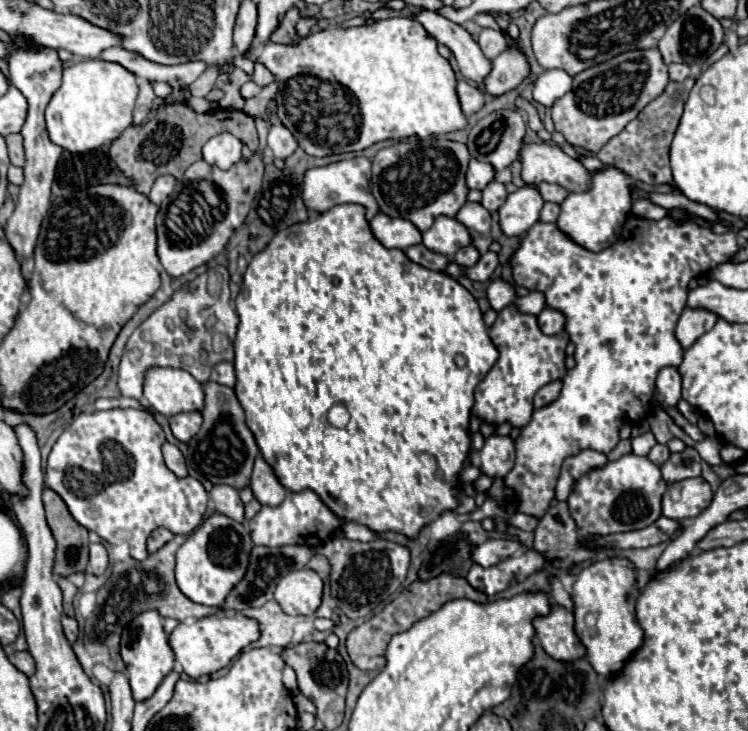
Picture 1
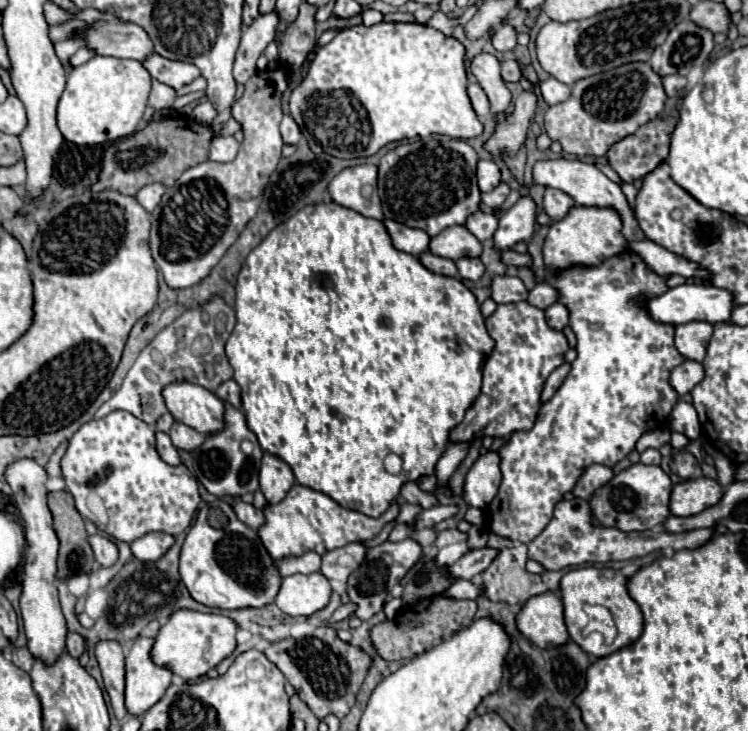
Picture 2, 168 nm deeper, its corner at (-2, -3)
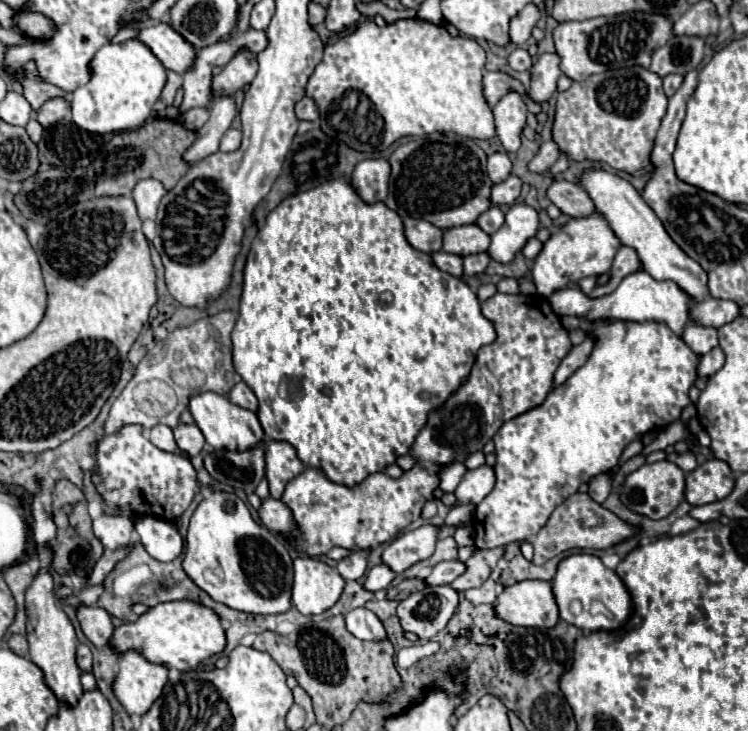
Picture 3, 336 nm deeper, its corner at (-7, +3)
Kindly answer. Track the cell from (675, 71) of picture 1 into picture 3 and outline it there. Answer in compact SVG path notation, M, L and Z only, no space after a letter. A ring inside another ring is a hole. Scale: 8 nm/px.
M667 75L667 77L663 77L663 89L665 89L665 95L671 97L671 95L679 89L681 83L683 83L683 75Z

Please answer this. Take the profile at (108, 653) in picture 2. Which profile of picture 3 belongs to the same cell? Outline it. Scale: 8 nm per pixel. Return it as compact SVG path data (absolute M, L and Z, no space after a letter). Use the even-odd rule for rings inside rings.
M81 605L77 607L77 619L81 631L95 647L109 647L113 635L113 623L105 609L95 605Z

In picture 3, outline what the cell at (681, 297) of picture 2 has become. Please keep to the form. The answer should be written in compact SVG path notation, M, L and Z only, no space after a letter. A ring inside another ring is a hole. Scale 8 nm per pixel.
M637 271L627 275L619 287L603 297L587 297L579 287L567 287L549 297L549 303L553 311L563 317L563 315L573 315L579 317L585 323L593 323L599 319L605 321L635 321L635 323L645 323L645 321L657 321L657 323L667 323L675 335L681 335L685 325L687 325L687 309L689 309L689 295L681 291L673 281L655 281L649 273Z

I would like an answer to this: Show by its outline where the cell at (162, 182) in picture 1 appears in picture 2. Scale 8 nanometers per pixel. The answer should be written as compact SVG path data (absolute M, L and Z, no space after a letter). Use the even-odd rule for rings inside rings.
M152 183L152 185L142 187L142 189L138 191L136 199L138 199L138 203L140 203L146 211L152 211L152 209L160 203L160 199L162 199L164 193L166 193L166 187L164 187L162 183Z

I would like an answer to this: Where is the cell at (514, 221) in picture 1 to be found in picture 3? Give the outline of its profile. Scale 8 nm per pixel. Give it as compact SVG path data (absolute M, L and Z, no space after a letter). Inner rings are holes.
M515 203L505 215L505 225L491 235L491 245L487 249L489 257L499 263L511 263L525 243L537 233L537 227L537 211L525 203Z

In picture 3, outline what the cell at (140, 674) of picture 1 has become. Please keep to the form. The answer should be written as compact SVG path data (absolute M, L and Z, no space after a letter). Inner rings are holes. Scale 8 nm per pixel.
M137 651L119 657L119 673L113 681L113 693L129 715L143 715L161 695L167 683L167 669L149 663Z

